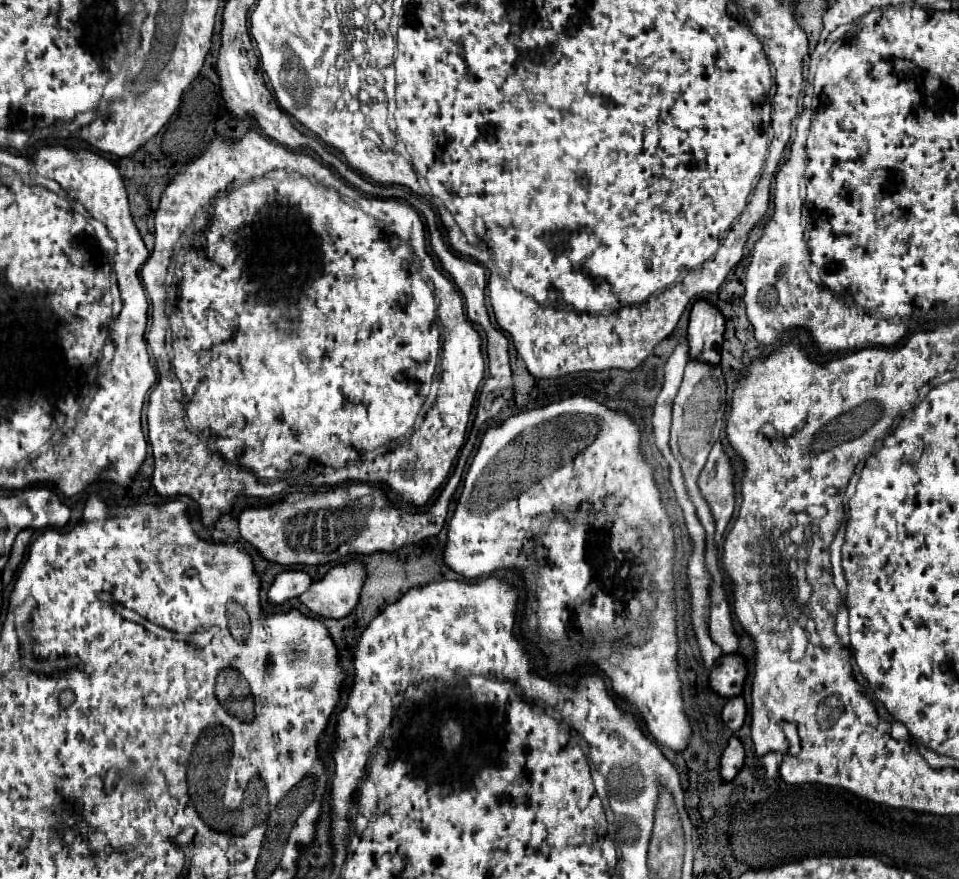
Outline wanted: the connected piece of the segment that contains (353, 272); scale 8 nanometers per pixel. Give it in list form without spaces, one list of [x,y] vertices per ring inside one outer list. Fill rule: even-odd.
[[[248,131],[246,135],[242,135],[242,139],[240,141],[244,141],[246,143],[246,147],[244,149],[240,149],[240,143],[236,143],[234,139],[226,139],[226,137],[220,137],[220,135],[216,135],[216,137],[212,137],[210,139],[210,143],[206,145],[206,149],[204,149],[204,153],[202,155],[198,155],[184,171],[180,171],[180,173],[176,173],[176,177],[166,185],[166,189],[164,189],[164,193],[162,193],[162,199],[160,199],[160,203],[158,203],[158,209],[156,209],[156,219],[154,219],[154,223],[156,223],[156,243],[154,243],[154,249],[152,249],[152,253],[150,253],[150,257],[148,257],[148,261],[144,263],[144,267],[142,267],[142,271],[140,271],[140,275],[142,275],[142,281],[144,281],[144,287],[146,287],[146,291],[148,291],[148,299],[150,299],[150,305],[152,305],[152,325],[148,327],[148,331],[146,331],[146,343],[148,343],[148,347],[150,347],[150,351],[155,359],[156,363],[156,370],[157,370],[157,384],[154,389],[152,389],[152,393],[150,393],[150,401],[148,401],[148,409],[146,409],[146,417],[148,417],[148,441],[152,439],[152,451],[154,451],[154,475],[152,475],[152,485],[154,485],[154,489],[156,489],[156,493],[160,495],[160,497],[176,497],[176,495],[186,495],[186,497],[190,497],[190,499],[194,499],[196,503],[198,503],[198,513],[200,513],[200,521],[202,521],[202,525],[204,527],[212,527],[224,513],[230,513],[232,511],[232,507],[234,507],[234,499],[238,499],[238,497],[256,497],[256,499],[266,499],[266,497],[272,497],[272,495],[276,495],[276,493],[282,493],[282,491],[286,491],[284,487],[284,483],[275,483],[278,481],[292,481],[293,479],[301,479],[305,478],[307,481],[307,486],[312,488],[318,488],[322,486],[328,487],[336,487],[336,485],[342,485],[342,483],[376,483],[376,485],[388,485],[390,487],[390,491],[394,491],[396,493],[396,497],[398,497],[398,501],[400,503],[406,503],[406,505],[414,505],[414,507],[424,507],[426,503],[428,503],[428,499],[434,495],[434,491],[444,483],[444,479],[448,477],[448,473],[450,473],[450,469],[452,469],[452,463],[454,463],[454,459],[456,459],[456,455],[458,455],[458,451],[460,451],[460,447],[464,445],[464,439],[466,439],[466,427],[468,427],[468,415],[470,415],[470,411],[472,411],[472,403],[474,403],[474,397],[476,397],[476,391],[478,391],[478,387],[481,386],[481,383],[485,377],[485,358],[482,355],[482,339],[480,339],[480,333],[472,327],[472,323],[466,319],[466,315],[464,315],[464,301],[462,301],[462,295],[458,293],[458,289],[454,287],[454,283],[442,273],[442,271],[438,271],[436,269],[436,265],[434,265],[434,261],[432,261],[432,257],[428,255],[428,249],[426,249],[426,237],[424,237],[424,225],[422,225],[422,221],[420,221],[420,217],[418,217],[418,213],[412,209],[412,207],[408,207],[408,205],[402,205],[402,203],[398,203],[398,201],[369,201],[366,198],[358,199],[356,197],[356,201],[354,201],[354,206],[348,205],[340,195],[338,195],[338,191],[336,189],[330,189],[328,185],[318,185],[318,179],[314,179],[314,175],[312,173],[326,173],[326,169],[330,169],[328,166],[326,167],[324,164],[319,163],[320,160],[315,160],[316,158],[312,157],[311,155],[301,152],[301,151],[290,151],[290,149],[286,149],[284,145],[280,145],[280,143],[266,143],[266,141],[270,141],[268,137],[264,137],[264,135],[260,135],[258,131]],[[402,227],[410,227],[409,237],[406,239],[400,239],[398,235],[408,235],[406,230],[403,230]],[[420,271],[424,271],[426,275],[428,275],[428,279],[430,279],[430,283],[434,285],[434,290],[432,293],[432,289],[430,289],[430,285],[426,285],[426,279],[420,275]],[[434,297],[438,297],[440,299],[440,305],[438,305],[438,321],[440,321],[440,325],[442,325],[442,375],[440,375],[440,385],[438,385],[438,397],[436,397],[436,401],[434,401],[434,407],[426,413],[426,417],[424,417],[424,421],[422,421],[422,425],[414,431],[414,423],[416,423],[416,417],[418,417],[418,413],[420,413],[420,409],[422,409],[422,405],[424,405],[424,401],[426,401],[426,397],[428,397],[428,393],[430,393],[430,381],[434,381],[434,375],[436,375],[436,365],[438,365],[438,359],[440,359],[440,331],[438,331],[438,321],[436,321],[436,315],[434,315]],[[186,409],[186,417],[188,417],[188,421],[190,421],[190,425],[194,427],[194,429],[198,429],[196,433],[198,433],[198,437],[206,437],[208,441],[208,447],[212,447],[214,451],[218,451],[220,455],[216,455],[216,453],[212,453],[208,447],[204,447],[204,443],[200,443],[200,439],[194,435],[194,433],[190,433],[188,429],[186,429],[186,425],[184,425],[184,411]],[[414,431],[414,435],[408,439],[408,443],[406,445],[400,445],[400,447],[396,447],[394,451],[388,451],[388,453],[384,453],[384,455],[380,455],[380,457],[376,457],[384,451],[392,447],[396,443],[396,441],[404,441],[404,437],[408,437],[410,433]],[[311,466],[311,472],[314,472],[314,477],[309,477],[308,474],[304,471]]]

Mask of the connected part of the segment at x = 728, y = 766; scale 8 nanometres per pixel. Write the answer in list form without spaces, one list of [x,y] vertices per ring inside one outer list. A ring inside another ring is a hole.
[[[730,737],[728,747],[720,757],[720,777],[724,781],[732,781],[736,773],[742,769],[742,765],[744,765],[744,747],[738,737]]]

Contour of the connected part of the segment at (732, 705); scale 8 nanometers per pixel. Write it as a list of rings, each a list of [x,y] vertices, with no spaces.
[[[732,697],[728,699],[728,703],[724,705],[722,713],[722,723],[732,731],[732,733],[738,733],[738,729],[742,727],[744,723],[744,717],[746,717],[746,703],[742,697]]]

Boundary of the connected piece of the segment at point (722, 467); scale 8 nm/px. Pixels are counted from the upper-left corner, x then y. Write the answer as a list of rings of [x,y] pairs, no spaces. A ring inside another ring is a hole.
[[[714,443],[708,461],[698,477],[698,487],[704,501],[710,507],[716,535],[714,545],[720,545],[726,525],[734,513],[734,475],[730,467],[730,459],[722,449],[722,443]]]

